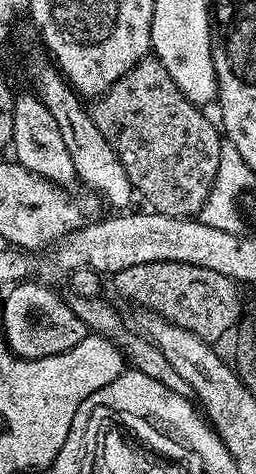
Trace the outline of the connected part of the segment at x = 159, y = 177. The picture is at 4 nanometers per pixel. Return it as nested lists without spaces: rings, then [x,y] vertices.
[[[158,57],[137,61],[129,73],[125,73],[109,90],[103,92],[90,104],[89,110],[97,129],[109,141],[113,153],[121,161],[132,188],[143,194],[143,199],[152,212],[189,219],[198,216],[213,189],[217,169],[221,165],[221,131],[202,115],[200,108],[190,103],[181,89],[169,77],[165,65]]]

